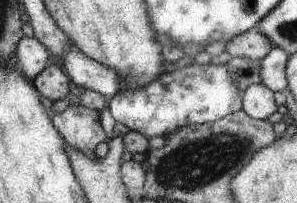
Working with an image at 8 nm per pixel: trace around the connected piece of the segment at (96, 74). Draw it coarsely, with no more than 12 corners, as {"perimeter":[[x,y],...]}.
{"perimeter":[[75,47],[58,62],[69,80],[107,98],[119,75]]}

